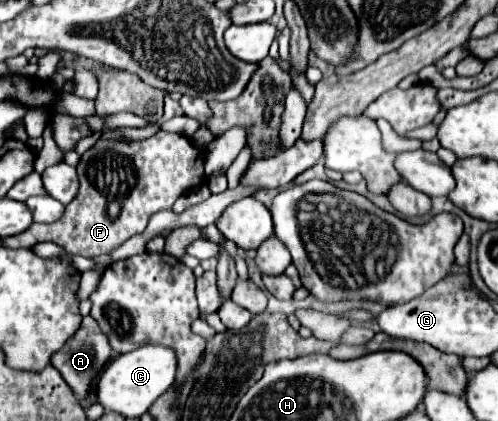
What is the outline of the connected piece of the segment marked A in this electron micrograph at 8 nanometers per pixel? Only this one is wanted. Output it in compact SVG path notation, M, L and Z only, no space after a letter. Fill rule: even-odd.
M84 316L76 336L72 336L72 340L68 340L68 344L60 352L56 352L56 356L52 356L52 366L62 374L62 378L78 398L86 398L90 386L100 376L110 356L112 356L112 348L108 344L108 338L104 336L104 332L100 330L100 326L92 316Z

